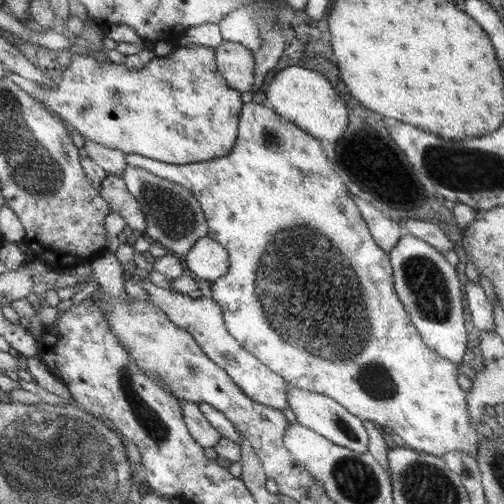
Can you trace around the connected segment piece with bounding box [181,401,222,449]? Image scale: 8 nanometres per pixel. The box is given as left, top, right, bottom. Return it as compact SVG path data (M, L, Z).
M184 401L181 410L190 435L200 447L213 448L221 440L222 436L206 421L199 405Z

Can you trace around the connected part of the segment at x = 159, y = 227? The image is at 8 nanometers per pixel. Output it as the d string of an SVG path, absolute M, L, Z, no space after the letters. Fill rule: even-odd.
M132 165L124 169L123 179L146 217L145 236L150 241L156 242L166 250L186 255L198 239L207 236L206 216L203 214L200 202L194 198L188 187L161 179L146 169Z

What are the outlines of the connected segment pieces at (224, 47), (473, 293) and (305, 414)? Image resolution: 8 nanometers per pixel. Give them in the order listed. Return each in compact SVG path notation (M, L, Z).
M223 40L215 52L217 70L228 86L241 93L252 91L255 83L255 58L251 50L242 44Z
M467 280L465 291L468 310L472 314L474 326L478 330L495 330L494 307L480 286L480 282Z
M288 383L286 384L286 393L288 393L289 408L292 409L297 417L297 422L302 426L320 434L320 436L341 448L348 448L359 454L367 452L369 437L364 429L363 422L347 412L338 402L335 402L329 396L296 388L296 386L291 386Z

